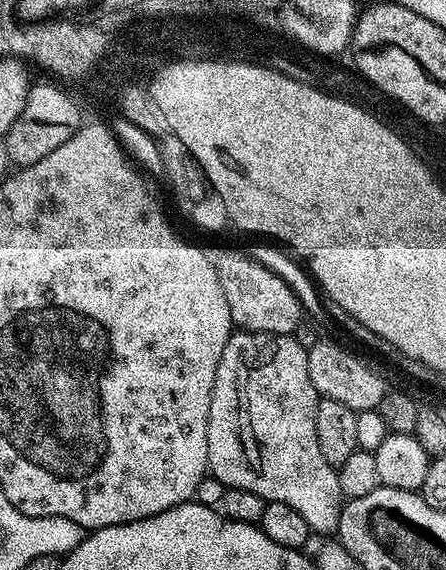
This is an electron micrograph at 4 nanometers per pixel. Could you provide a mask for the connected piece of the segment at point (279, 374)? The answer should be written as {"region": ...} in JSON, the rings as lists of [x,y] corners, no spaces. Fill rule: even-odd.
{"region":[[[246,331],[232,332],[229,343],[225,343],[225,351],[221,355],[221,363],[217,367],[217,379],[213,383],[213,395],[209,403],[209,431],[207,432],[207,464],[209,473],[214,480],[221,482],[229,489],[244,489],[261,495],[264,501],[276,501],[277,503],[289,503],[293,511],[301,514],[301,519],[309,523],[312,534],[334,534],[339,527],[341,511],[345,504],[345,498],[341,491],[341,483],[336,466],[325,463],[325,455],[321,455],[321,447],[317,447],[317,427],[315,426],[315,408],[318,407],[321,398],[316,393],[313,383],[309,379],[309,363],[307,362],[307,350],[301,347],[301,343],[291,335],[278,333],[248,333]]]}

